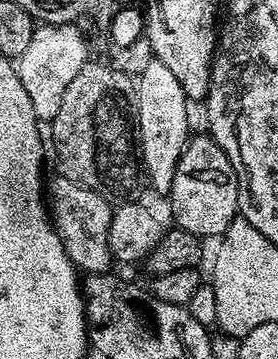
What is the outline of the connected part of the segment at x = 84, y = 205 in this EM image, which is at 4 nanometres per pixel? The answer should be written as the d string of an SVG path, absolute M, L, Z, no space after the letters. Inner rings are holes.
M61 175L49 180L46 195L52 221L63 241L64 252L70 257L77 270L85 274L107 274L113 266L114 260L110 253L109 229L113 204L94 193L93 190L80 187Z

